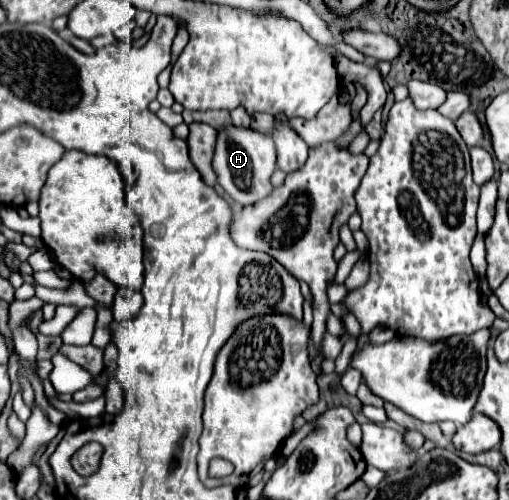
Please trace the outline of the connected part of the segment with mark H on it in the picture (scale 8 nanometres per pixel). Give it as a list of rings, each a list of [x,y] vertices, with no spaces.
[[[235,125],[219,131],[213,167],[219,175],[219,185],[229,193],[233,201],[241,205],[253,205],[265,199],[273,191],[271,175],[275,171],[275,163],[277,163],[275,143],[269,135],[261,135],[259,131]]]

